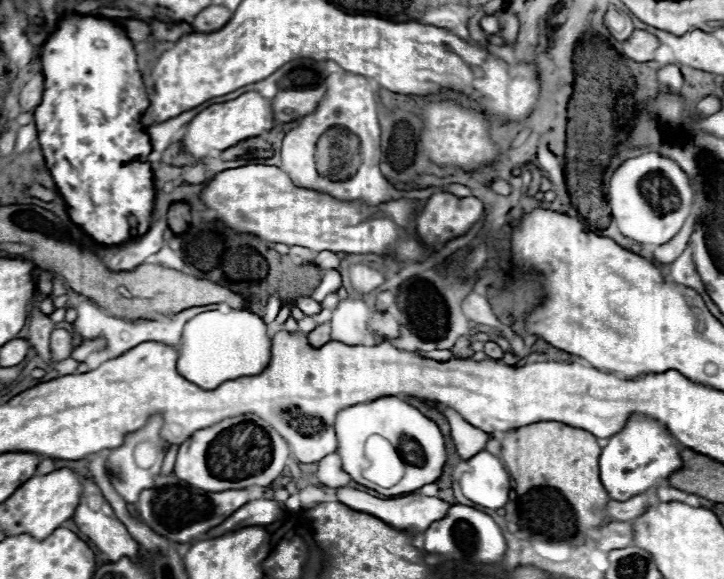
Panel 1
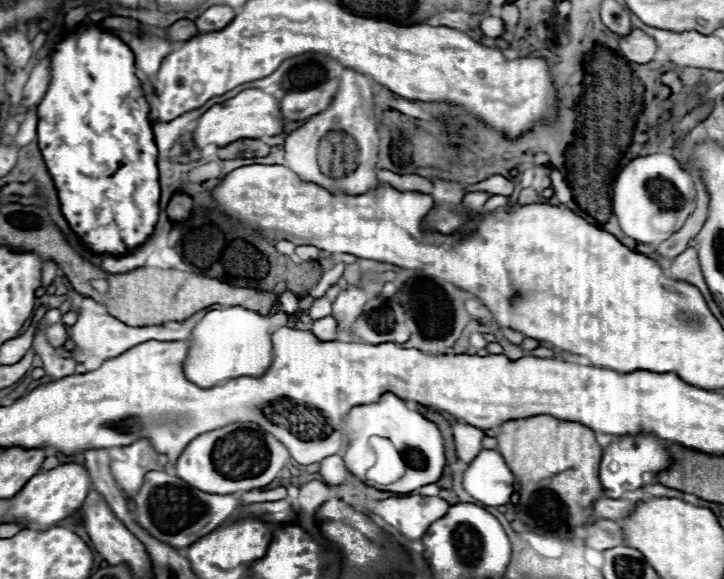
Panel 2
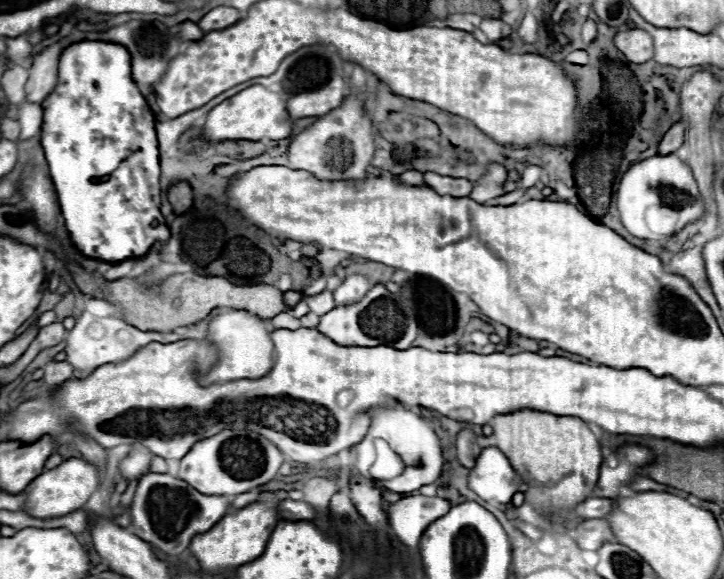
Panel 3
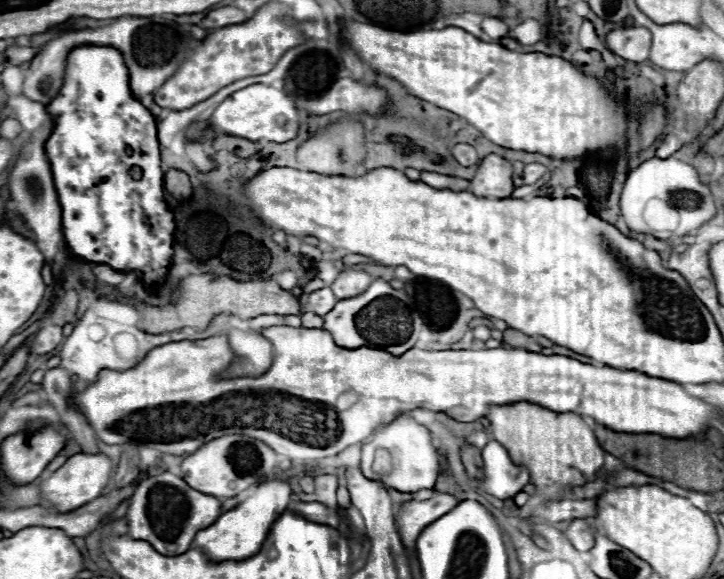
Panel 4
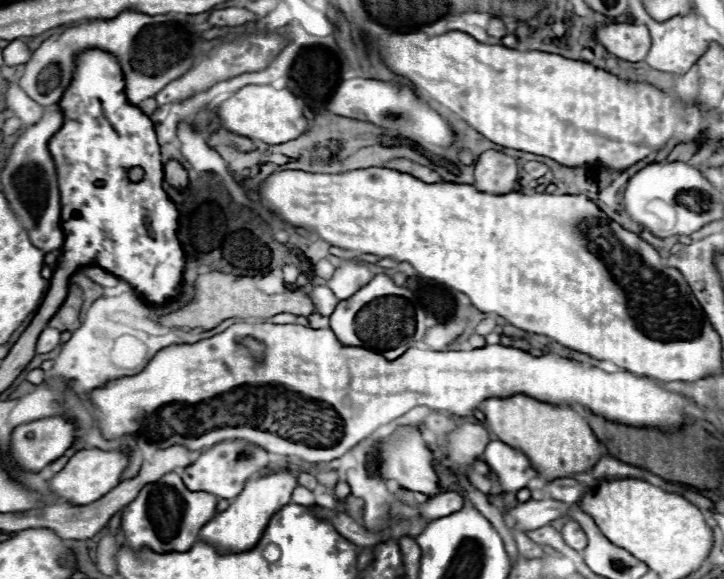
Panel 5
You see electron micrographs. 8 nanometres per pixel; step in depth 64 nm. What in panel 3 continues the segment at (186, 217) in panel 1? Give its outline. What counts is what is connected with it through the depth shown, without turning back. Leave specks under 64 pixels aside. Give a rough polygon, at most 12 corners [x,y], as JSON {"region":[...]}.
{"region":[[186,180],[170,184],[168,200],[176,214],[192,204]]}

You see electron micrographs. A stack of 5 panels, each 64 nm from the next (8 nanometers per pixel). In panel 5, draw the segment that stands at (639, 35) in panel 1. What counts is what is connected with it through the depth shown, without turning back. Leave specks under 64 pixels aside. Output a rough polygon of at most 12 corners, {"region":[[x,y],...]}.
{"region":[[602,24],[594,38],[610,54],[640,62],[648,54],[644,24]]}

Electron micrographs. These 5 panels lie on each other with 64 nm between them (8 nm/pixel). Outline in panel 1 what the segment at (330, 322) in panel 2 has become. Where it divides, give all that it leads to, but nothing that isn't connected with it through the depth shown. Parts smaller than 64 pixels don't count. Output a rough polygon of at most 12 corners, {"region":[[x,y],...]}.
{"region":[[318,324],[308,340],[312,346],[330,342],[330,324]]}

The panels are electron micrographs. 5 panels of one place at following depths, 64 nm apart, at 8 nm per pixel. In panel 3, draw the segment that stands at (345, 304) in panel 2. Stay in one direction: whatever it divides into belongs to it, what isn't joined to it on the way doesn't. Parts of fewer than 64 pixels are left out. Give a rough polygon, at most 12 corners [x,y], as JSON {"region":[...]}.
{"region":[[350,274],[334,290],[336,304],[360,300],[370,282]]}

